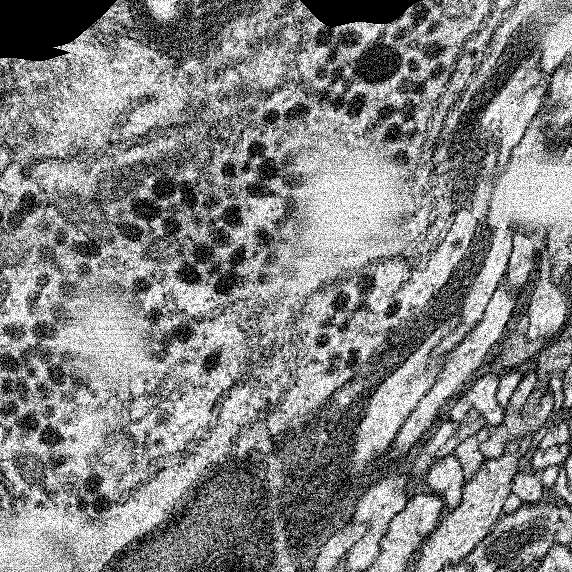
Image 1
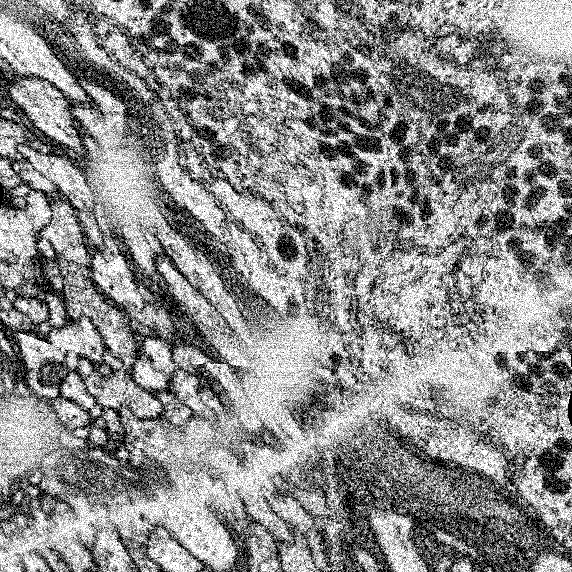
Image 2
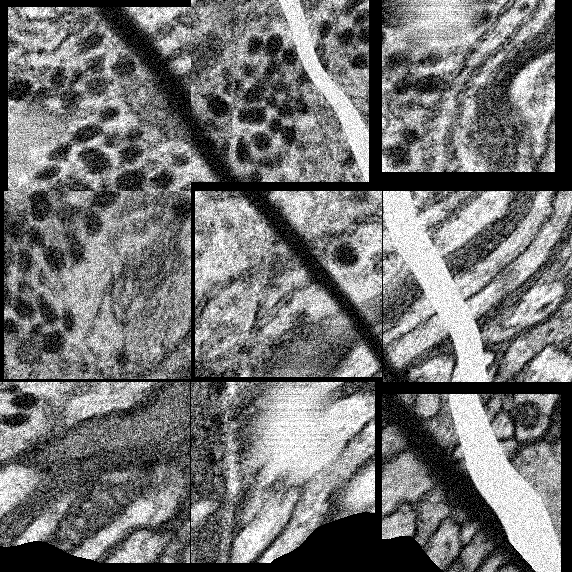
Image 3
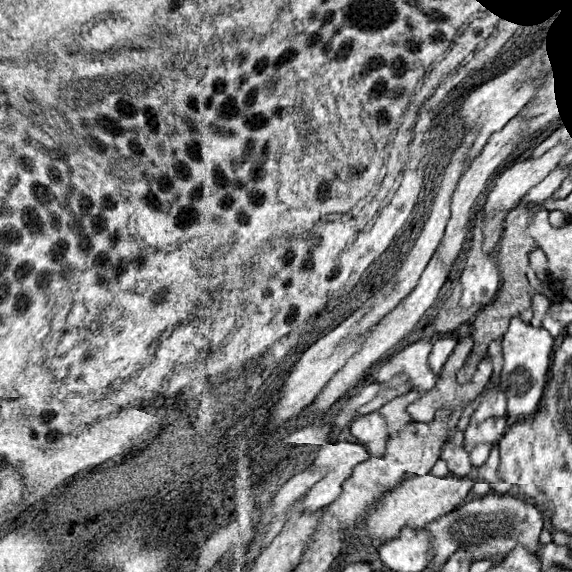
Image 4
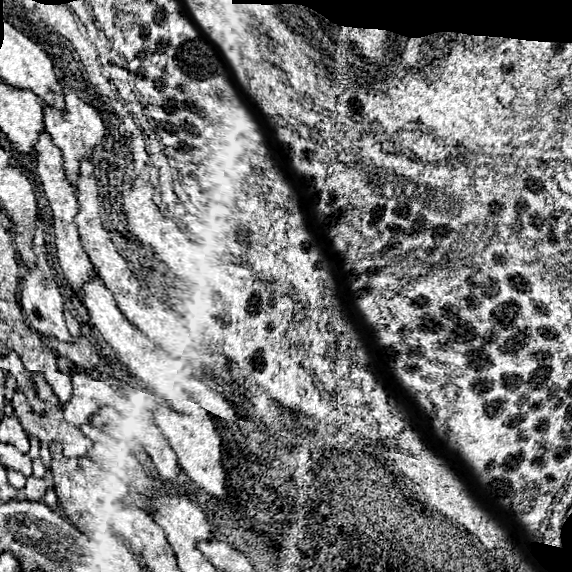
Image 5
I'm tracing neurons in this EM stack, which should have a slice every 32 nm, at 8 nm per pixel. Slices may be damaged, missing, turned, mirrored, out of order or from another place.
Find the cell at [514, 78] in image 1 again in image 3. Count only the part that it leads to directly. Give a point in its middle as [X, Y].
[538, 93]

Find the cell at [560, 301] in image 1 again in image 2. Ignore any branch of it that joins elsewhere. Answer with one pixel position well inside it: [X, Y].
[108, 271]

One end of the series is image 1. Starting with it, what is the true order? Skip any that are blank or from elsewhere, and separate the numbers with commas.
1, 4, 5, 3, 2

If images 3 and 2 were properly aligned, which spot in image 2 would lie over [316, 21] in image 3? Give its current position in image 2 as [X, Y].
[300, 47]

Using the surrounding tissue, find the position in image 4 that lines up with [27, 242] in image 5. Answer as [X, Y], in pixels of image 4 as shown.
[486, 238]

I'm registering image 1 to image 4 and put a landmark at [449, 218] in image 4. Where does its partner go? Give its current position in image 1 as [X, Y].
[512, 249]

